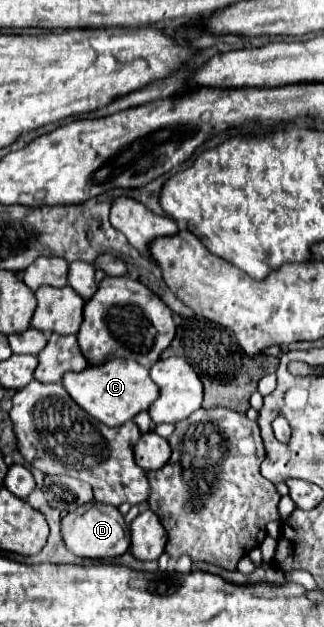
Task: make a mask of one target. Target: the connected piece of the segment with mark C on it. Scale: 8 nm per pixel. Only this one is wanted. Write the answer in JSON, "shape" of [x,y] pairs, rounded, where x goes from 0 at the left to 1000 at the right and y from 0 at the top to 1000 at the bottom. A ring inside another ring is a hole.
{"shape":[[[373,571],[336,574],[306,584],[269,584],[256,593],[207,593],[194,600],[194,616],[269,660],[330,679],[386,676],[429,657],[454,654],[491,635],[491,619],[460,603],[460,590],[435,587],[435,581],[410,574]]]}

